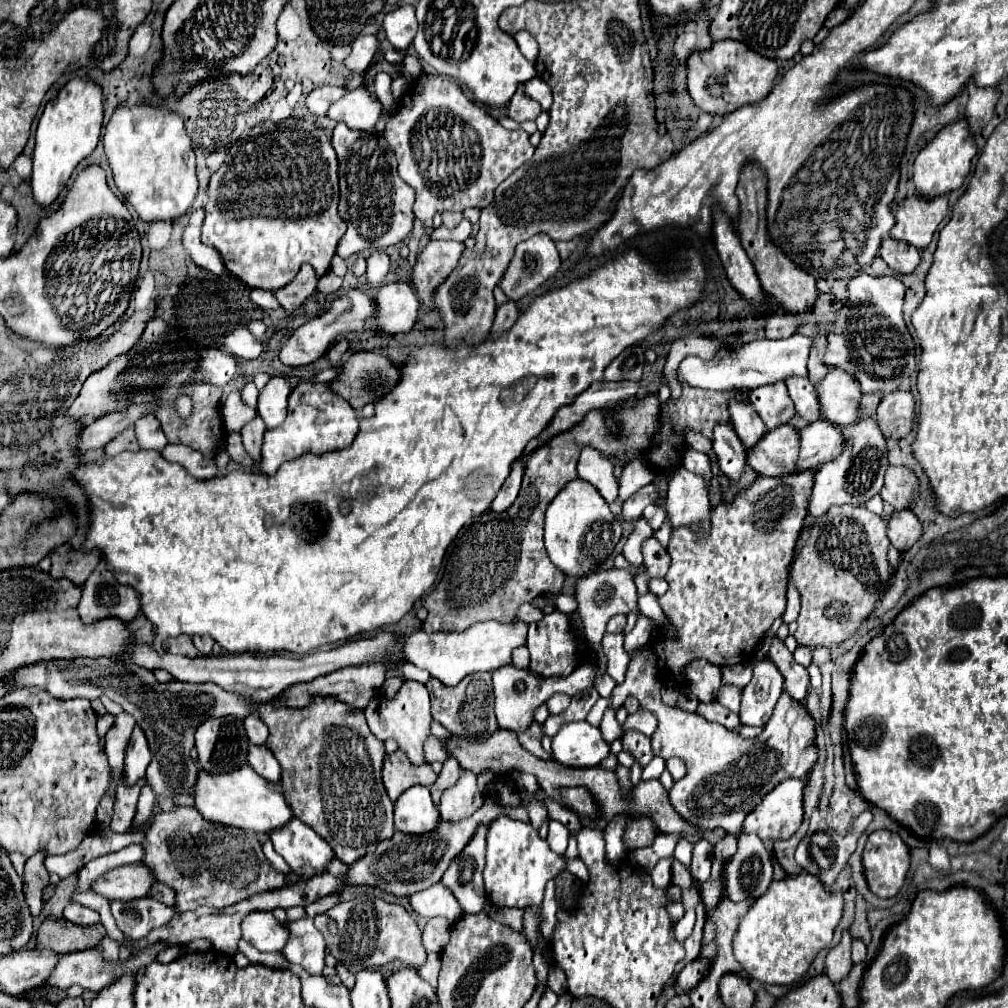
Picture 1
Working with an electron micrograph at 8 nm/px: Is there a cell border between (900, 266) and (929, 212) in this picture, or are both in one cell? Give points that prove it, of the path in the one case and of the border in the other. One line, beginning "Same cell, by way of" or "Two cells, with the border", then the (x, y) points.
Two cells, with the border (889, 236), (893, 237), (894, 239), (909, 243), (911, 246), (917, 247), (921, 250)

